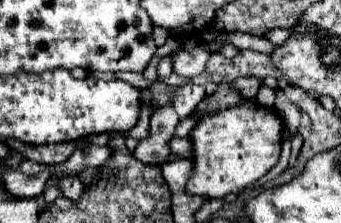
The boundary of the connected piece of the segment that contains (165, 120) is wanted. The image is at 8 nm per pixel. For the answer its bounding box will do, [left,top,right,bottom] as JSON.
[134,105,178,165]

